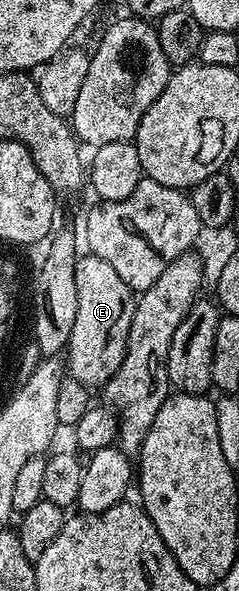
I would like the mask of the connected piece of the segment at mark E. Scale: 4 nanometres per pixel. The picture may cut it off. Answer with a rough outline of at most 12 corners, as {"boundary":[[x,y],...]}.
{"boundary":[[93,254],[76,262],[69,375],[120,370],[136,292]]}

